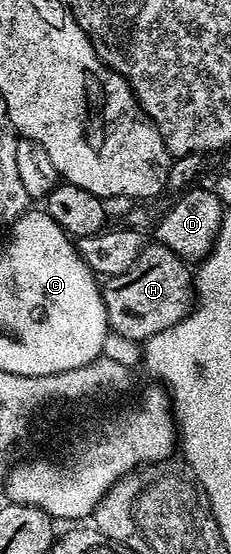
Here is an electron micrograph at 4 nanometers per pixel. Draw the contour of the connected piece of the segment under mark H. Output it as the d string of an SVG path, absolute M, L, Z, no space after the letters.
M163 244L145 245L129 271L109 277L102 293L111 333L141 344L166 328L174 328L196 305L194 274L189 263Z

